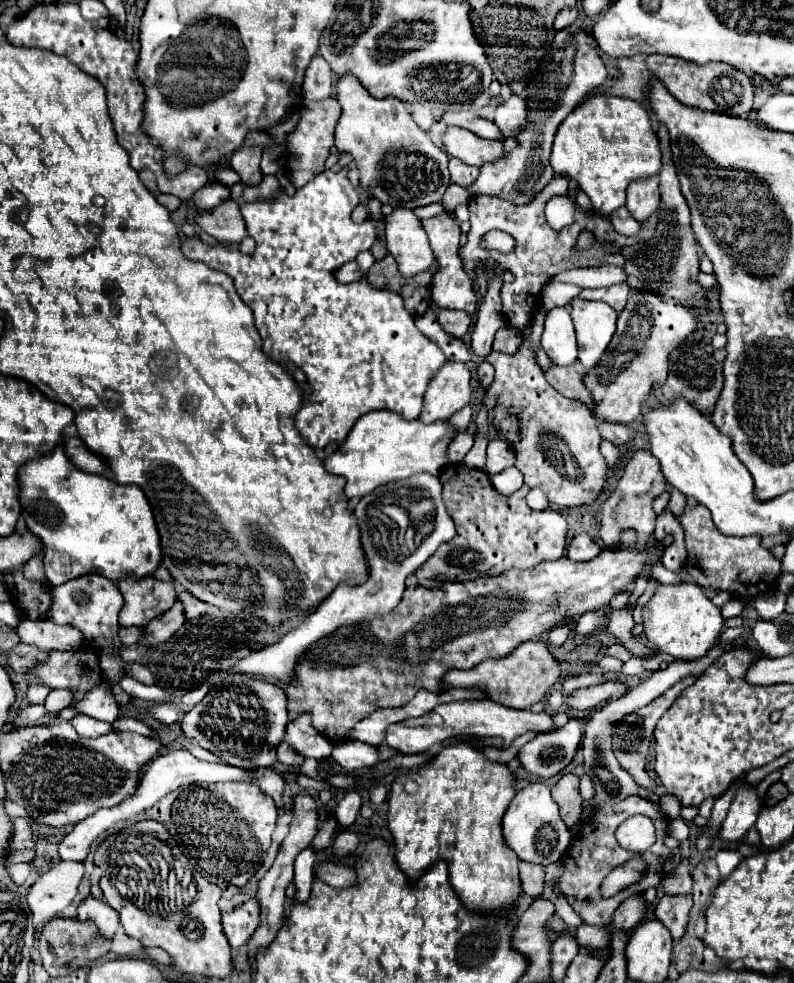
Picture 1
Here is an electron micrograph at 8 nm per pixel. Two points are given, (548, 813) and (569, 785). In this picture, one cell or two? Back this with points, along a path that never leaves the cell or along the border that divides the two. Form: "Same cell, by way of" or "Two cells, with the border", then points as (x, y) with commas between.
Two cells, with the border (550, 788), (553, 801), (559, 808), (560, 818), (565, 822), (565, 825), (568, 827), (568, 830), (571, 830)

